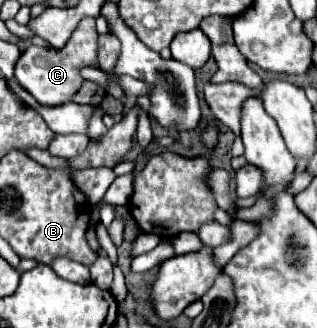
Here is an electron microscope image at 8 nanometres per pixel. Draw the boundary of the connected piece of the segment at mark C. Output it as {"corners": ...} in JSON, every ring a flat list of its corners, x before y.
{"corners":[[86,19,72,33,68,43,62,49,54,47,36,47,30,45,16,63,16,81,44,107,58,107,70,103,78,89,84,85,80,75,82,67,92,67,98,63,98,31,94,19]]}

